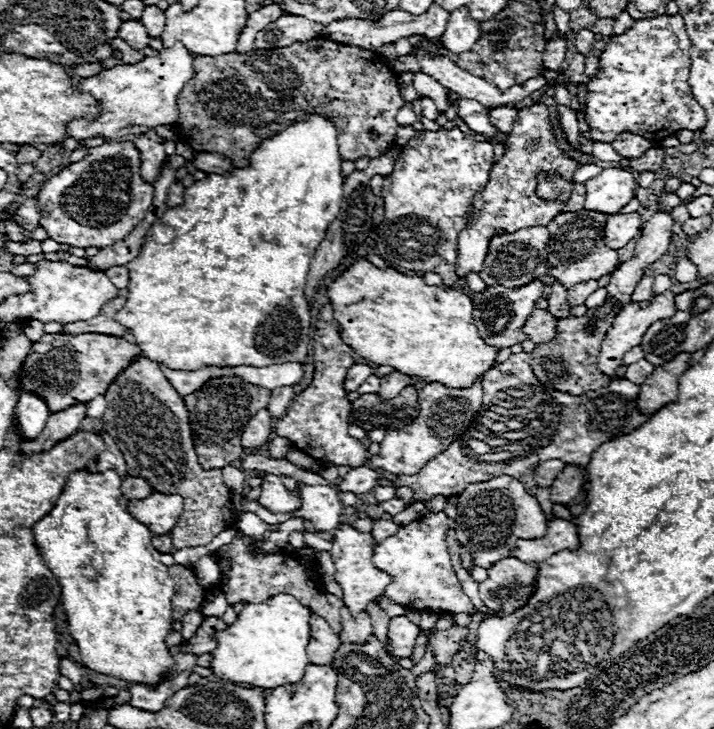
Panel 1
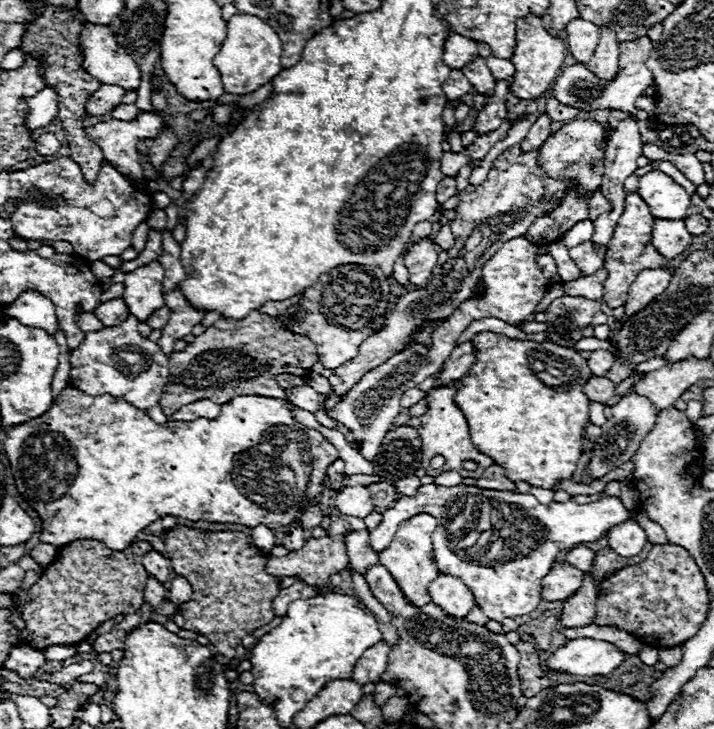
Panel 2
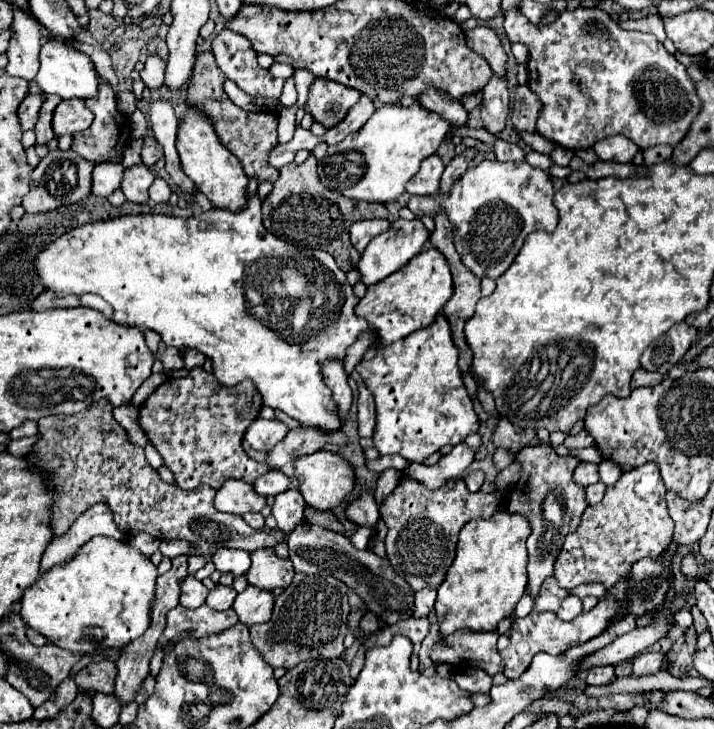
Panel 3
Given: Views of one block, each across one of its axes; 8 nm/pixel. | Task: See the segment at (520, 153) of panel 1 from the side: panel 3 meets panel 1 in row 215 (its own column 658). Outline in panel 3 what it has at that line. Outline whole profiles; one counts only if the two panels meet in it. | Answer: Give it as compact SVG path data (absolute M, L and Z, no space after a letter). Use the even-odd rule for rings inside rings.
M652 462L624 472L616 484L608 486L602 502L588 506L576 532L564 540L564 548L554 564L554 576L560 588L572 590L580 584L600 582L606 590L612 590L620 580L630 576L634 562L662 556L672 542L672 518L664 496L664 480Z

